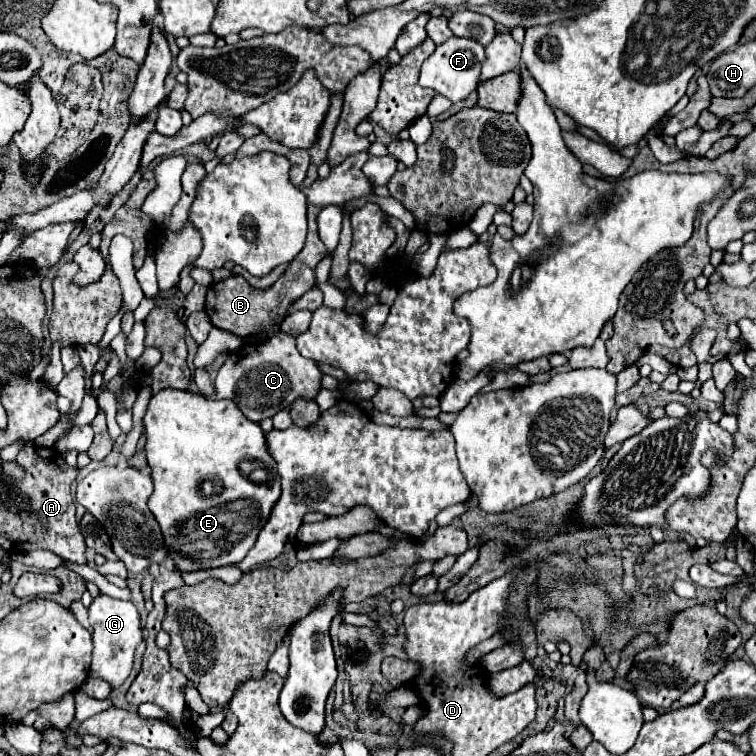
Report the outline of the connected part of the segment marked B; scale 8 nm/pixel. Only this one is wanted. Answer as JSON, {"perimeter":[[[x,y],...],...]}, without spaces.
{"perimeter":[[[308,203],[308,237],[306,237],[306,245],[304,249],[298,253],[298,257],[290,263],[290,267],[286,269],[286,273],[268,289],[254,289],[252,285],[246,283],[244,277],[232,275],[224,281],[212,283],[208,287],[208,297],[206,297],[206,313],[212,321],[214,327],[218,329],[226,329],[238,337],[248,337],[258,333],[260,329],[268,331],[270,335],[278,331],[282,319],[286,317],[286,309],[298,299],[302,297],[314,283],[314,267],[316,263],[328,255],[328,249],[324,249],[324,243],[318,237],[318,229],[316,229],[316,215],[320,213],[322,206]]]}

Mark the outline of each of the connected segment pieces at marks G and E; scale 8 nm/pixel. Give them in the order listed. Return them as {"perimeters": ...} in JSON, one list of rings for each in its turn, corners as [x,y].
{"perimeters":[[[[98,595],[88,607],[90,625],[94,635],[94,651],[92,651],[92,669],[90,675],[102,681],[108,681],[112,689],[118,689],[130,675],[134,663],[134,651],[142,637],[140,617],[132,601],[114,599],[108,595]]],[[[162,389],[150,399],[144,415],[144,433],[148,437],[146,459],[154,481],[154,493],[148,499],[148,507],[162,527],[172,561],[182,571],[240,563],[254,547],[258,533],[282,495],[278,463],[268,451],[266,433],[260,423],[246,419],[234,401],[208,399],[192,391]]]]}

